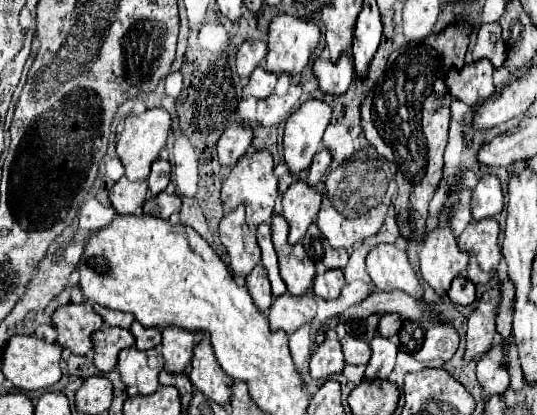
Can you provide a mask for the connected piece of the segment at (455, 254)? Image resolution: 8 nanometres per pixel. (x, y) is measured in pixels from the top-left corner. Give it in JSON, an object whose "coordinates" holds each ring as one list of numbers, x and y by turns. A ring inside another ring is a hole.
{"coordinates":[[449,227,435,229,425,235,419,253,421,277,435,289,437,295,447,295,451,281,465,273,469,255,457,247,457,241]]}

